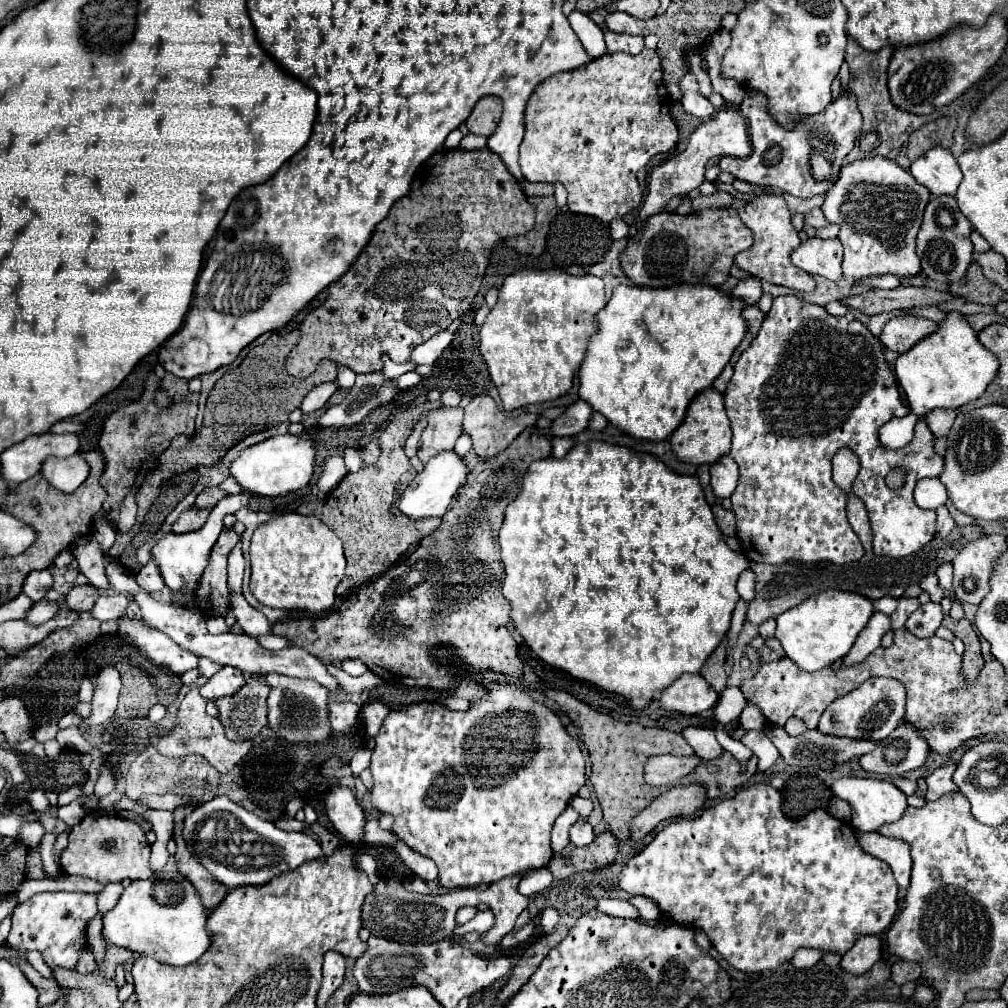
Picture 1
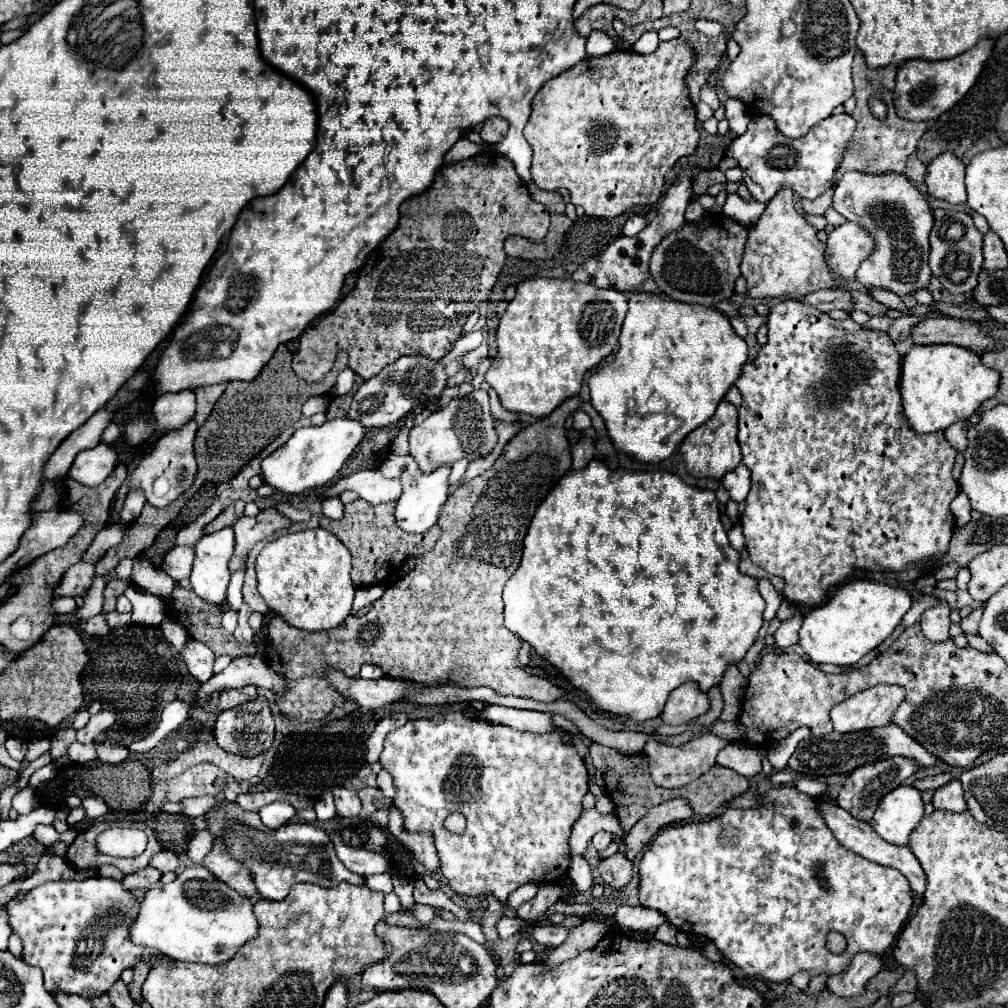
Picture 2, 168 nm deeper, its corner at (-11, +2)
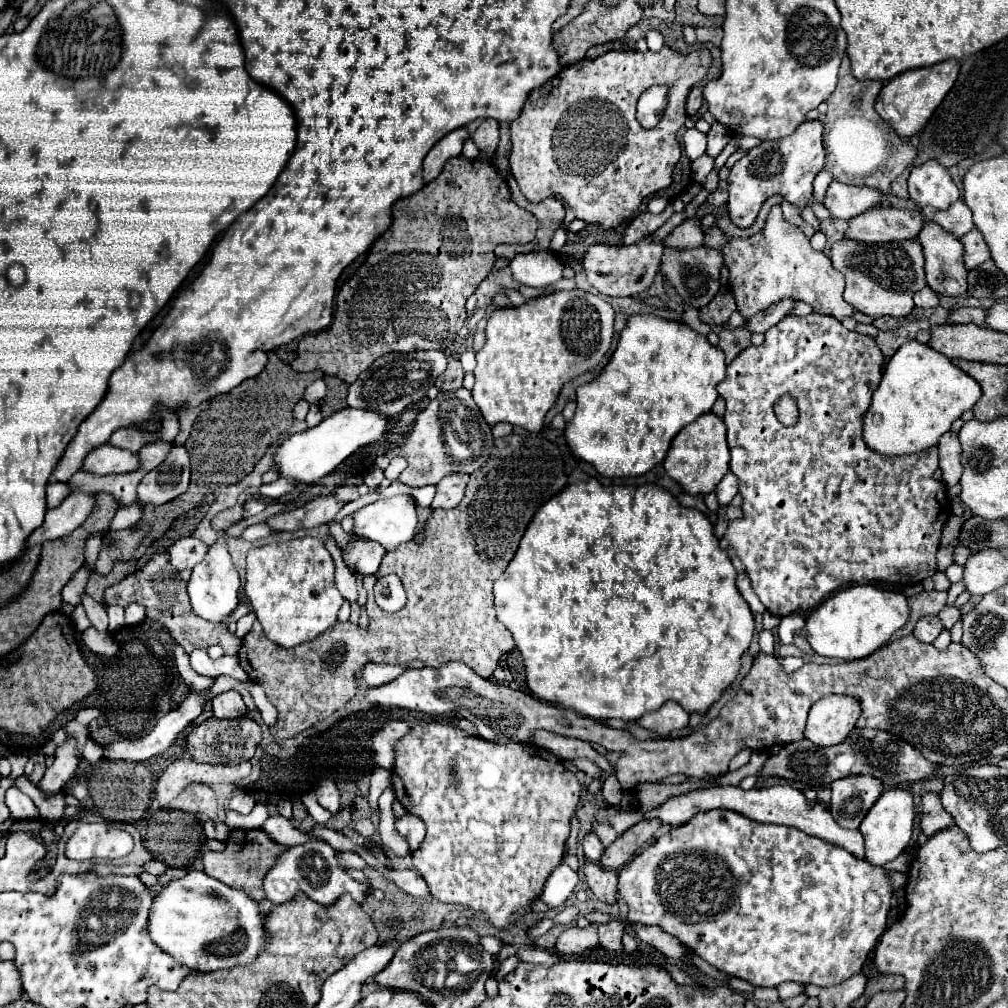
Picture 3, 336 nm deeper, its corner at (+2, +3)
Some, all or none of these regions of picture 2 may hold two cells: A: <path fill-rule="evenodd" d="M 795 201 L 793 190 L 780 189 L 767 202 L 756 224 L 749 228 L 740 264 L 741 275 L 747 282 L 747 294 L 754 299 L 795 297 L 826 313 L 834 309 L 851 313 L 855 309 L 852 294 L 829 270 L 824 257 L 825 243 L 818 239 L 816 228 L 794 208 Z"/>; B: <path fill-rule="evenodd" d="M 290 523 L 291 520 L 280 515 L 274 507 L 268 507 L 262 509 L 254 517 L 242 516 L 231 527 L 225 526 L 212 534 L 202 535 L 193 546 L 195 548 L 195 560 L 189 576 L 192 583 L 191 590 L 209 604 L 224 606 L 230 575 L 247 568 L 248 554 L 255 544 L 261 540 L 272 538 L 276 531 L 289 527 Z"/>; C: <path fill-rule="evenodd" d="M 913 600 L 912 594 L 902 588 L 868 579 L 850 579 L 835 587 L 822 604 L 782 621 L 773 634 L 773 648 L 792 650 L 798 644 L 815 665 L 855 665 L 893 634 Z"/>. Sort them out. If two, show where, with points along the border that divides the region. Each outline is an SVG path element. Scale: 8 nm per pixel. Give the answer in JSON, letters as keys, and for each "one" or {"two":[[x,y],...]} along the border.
{"A":{"two":[[841,285],[820,288],[798,298]]},"B":{"two":[[231,526],[234,537],[233,549],[228,560],[228,570],[231,573]]},"C":{"two":[[802,614],[800,627],[797,630],[797,643]]}}

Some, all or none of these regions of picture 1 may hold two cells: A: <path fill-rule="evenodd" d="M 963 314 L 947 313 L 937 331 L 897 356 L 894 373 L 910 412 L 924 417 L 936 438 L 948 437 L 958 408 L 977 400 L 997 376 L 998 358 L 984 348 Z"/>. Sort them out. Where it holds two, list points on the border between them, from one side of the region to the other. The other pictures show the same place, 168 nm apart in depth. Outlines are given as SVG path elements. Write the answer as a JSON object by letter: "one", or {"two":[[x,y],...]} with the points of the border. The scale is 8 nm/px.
{"A":{"two":[[957,411],[950,408],[937,408],[923,416]]}}

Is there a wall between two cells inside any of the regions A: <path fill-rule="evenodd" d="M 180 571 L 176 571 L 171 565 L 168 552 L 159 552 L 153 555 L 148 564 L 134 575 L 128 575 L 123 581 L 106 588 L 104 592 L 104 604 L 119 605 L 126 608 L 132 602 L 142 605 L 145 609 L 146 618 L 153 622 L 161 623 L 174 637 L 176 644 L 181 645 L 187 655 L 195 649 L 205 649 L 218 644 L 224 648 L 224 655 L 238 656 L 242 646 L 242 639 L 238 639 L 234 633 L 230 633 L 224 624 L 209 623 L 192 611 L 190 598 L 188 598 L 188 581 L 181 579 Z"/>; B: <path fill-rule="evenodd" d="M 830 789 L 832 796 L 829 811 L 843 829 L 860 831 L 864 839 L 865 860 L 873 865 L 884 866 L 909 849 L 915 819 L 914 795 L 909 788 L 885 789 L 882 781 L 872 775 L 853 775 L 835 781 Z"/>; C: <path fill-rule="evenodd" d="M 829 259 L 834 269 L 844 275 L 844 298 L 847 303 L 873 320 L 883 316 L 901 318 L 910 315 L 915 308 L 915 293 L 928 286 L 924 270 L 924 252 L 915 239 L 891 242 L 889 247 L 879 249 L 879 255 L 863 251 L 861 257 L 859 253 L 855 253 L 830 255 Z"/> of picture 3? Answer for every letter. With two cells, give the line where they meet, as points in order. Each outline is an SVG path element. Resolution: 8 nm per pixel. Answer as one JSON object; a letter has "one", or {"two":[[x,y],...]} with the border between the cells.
{"A":"one","B":{"two":[[885,789],[864,815],[858,830]]},"C":"one"}

